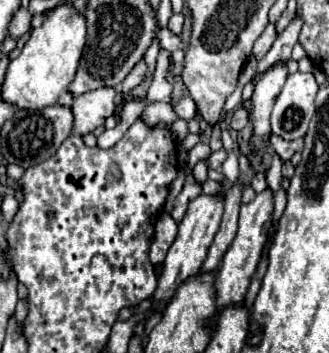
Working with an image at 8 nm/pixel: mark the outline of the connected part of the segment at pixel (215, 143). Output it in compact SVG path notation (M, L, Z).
M222 113L220 121L218 121L218 123L212 127L214 131L212 131L212 135L210 135L210 141L208 141L212 151L216 151L216 149L220 149L220 147L222 147L222 139L220 139L220 135L222 135L222 127L220 127L220 123L222 123L222 119L224 119L224 117L226 117L226 113Z

